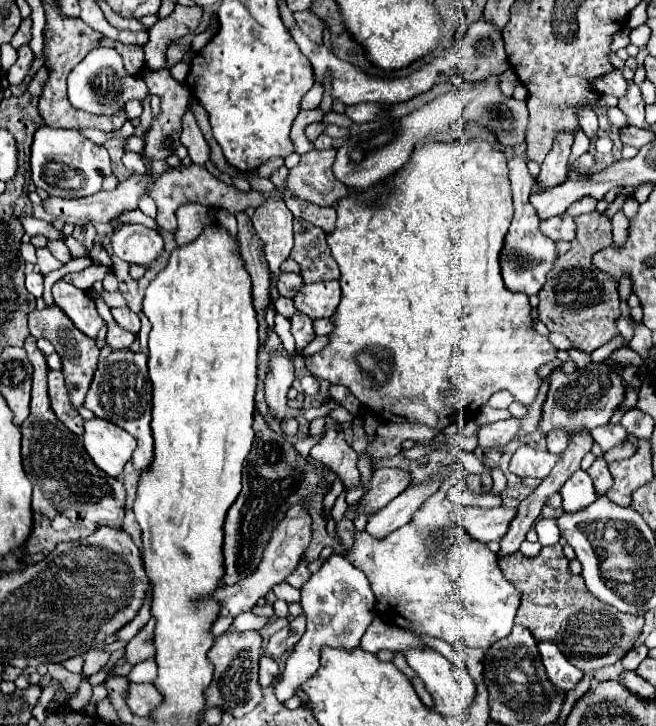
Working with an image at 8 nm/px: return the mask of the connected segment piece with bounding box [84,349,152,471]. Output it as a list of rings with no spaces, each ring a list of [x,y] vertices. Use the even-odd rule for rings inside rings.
[[[122,349],[112,351],[102,363],[98,363],[98,369],[94,373],[94,381],[86,393],[84,403],[96,417],[106,419],[124,431],[128,431],[136,441],[138,447],[132,453],[134,467],[138,471],[148,469],[148,463],[152,461],[152,435],[150,435],[150,411],[152,411],[152,383],[148,379],[148,367],[146,367],[146,355]]]

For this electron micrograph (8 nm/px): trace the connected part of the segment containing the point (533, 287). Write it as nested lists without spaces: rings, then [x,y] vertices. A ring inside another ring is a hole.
[[[512,157],[508,161],[508,169],[512,181],[514,217],[504,237],[504,247],[500,251],[500,269],[502,269],[502,279],[510,291],[526,293],[530,297],[530,295],[538,295],[538,291],[544,287],[546,275],[558,257],[558,249],[556,243],[540,231],[540,217],[536,215],[536,209],[528,201],[530,191],[534,187],[534,177],[530,175],[526,161],[522,157]]]

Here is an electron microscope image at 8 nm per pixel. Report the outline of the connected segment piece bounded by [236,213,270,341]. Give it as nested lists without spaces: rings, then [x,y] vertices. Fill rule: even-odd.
[[[246,213],[236,215],[238,219],[238,247],[244,261],[246,271],[252,279],[252,299],[258,311],[258,323],[260,323],[260,341],[266,339],[266,321],[264,321],[264,309],[270,305],[268,289],[270,289],[270,275],[268,275],[268,263],[262,257],[262,241],[254,235],[254,227]]]

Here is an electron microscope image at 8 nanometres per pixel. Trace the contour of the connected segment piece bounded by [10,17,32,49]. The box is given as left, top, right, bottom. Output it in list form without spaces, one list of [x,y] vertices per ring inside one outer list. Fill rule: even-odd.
[[[28,17],[28,19],[22,19],[22,25],[20,25],[20,29],[16,31],[16,35],[12,37],[10,45],[18,49],[18,47],[22,47],[22,45],[30,43],[30,39],[32,39],[32,33],[30,33],[30,29],[32,29],[32,19],[30,19],[30,17]]]

